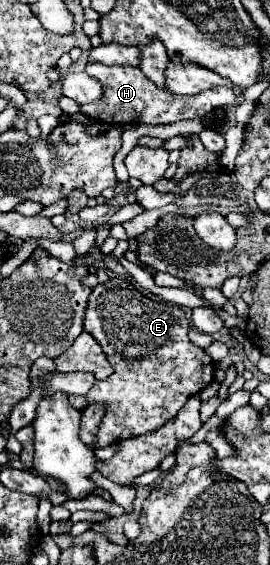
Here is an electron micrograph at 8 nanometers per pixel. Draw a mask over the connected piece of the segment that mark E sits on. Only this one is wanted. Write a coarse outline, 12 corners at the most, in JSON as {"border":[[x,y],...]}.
{"border":[[121,275],[85,331],[115,369],[93,449],[157,431],[213,381],[183,309]]}

